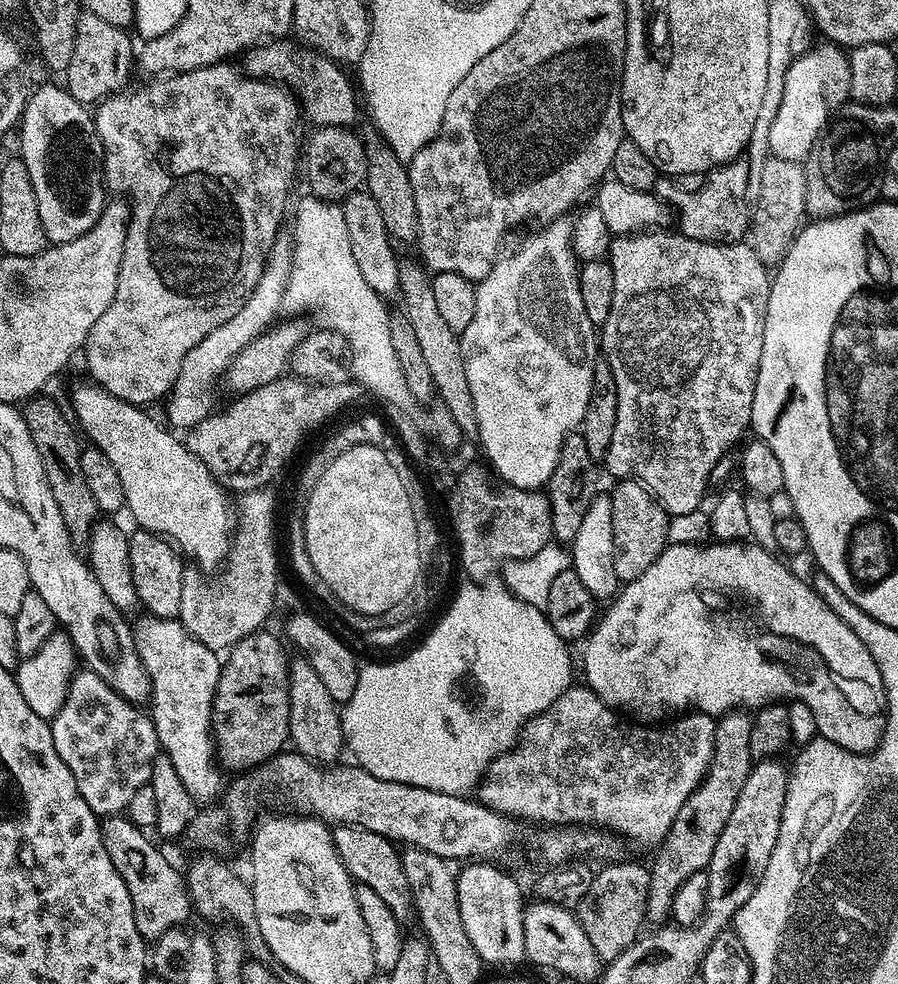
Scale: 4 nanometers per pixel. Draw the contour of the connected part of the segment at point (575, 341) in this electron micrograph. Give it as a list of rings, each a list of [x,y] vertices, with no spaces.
[[[561,218],[543,225],[541,232],[528,236],[512,253],[501,255],[497,259],[494,270],[486,274],[476,284],[476,301],[474,302],[474,319],[470,326],[459,333],[462,346],[462,358],[466,362],[466,379],[470,381],[470,394],[474,397],[474,414],[478,414],[478,441],[484,447],[484,456],[492,463],[491,471],[510,488],[530,488],[540,490],[547,485],[554,468],[558,464],[559,451],[563,448],[569,435],[579,429],[584,421],[586,406],[590,402],[590,390],[594,382],[594,366],[598,359],[598,328],[590,322],[586,315],[586,305],[582,303],[580,289],[580,264],[576,259],[576,252],[572,248],[573,221]]]

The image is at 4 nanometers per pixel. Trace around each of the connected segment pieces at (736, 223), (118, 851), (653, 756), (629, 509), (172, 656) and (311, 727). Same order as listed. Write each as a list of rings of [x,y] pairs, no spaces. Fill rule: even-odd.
[[[741,158],[721,168],[711,168],[693,176],[657,175],[654,189],[674,213],[681,236],[705,240],[711,244],[735,244],[750,232],[750,193],[748,190],[748,162]]]
[[[117,814],[107,817],[100,825],[102,846],[106,846],[106,854],[110,854],[110,862],[114,862],[114,870],[122,874],[122,882],[126,882],[126,890],[130,890],[130,906],[134,906],[134,922],[138,926],[138,934],[142,934],[145,942],[155,942],[162,934],[172,928],[187,925],[188,915],[193,915],[191,894],[185,884],[181,869],[176,869],[162,853],[156,849],[151,835],[145,829],[134,826],[127,815]]]
[[[587,686],[567,688],[545,712],[529,720],[516,745],[489,766],[478,785],[478,799],[495,812],[520,822],[533,820],[540,824],[536,826],[595,826],[607,828],[628,842],[659,845],[672,829],[686,798],[704,781],[714,754],[716,720],[699,710],[681,716],[681,720],[665,728],[645,726],[625,718]]]
[[[622,480],[610,492],[614,510],[614,574],[621,582],[627,582],[646,574],[650,566],[668,547],[669,514],[652,496],[644,484],[636,480]]]
[[[147,614],[141,615],[141,617],[140,621],[135,621],[134,635],[136,638],[136,649],[142,658],[142,666],[146,666],[146,674],[150,678],[150,686],[152,687],[152,695],[150,697],[150,715],[154,722],[156,737],[160,743],[163,755],[168,756],[170,758],[170,762],[174,762],[174,770],[178,770],[178,778],[182,778],[182,786],[186,786],[186,790],[191,794],[193,801],[195,801],[197,805],[208,804],[216,795],[219,797],[226,788],[226,780],[224,782],[223,778],[220,777],[220,774],[222,774],[222,768],[217,761],[216,742],[213,739],[212,732],[212,707],[214,706],[215,691],[218,688],[219,674],[222,665],[221,657],[218,655],[216,650],[208,649],[206,645],[189,634],[186,629],[184,629],[179,619],[167,620],[166,618],[158,618],[157,616],[150,616]]]
[[[296,658],[291,661],[288,673],[290,674],[290,744],[295,751],[300,752],[307,760],[315,760],[317,764],[332,766],[337,763],[336,760],[340,756],[340,751],[345,751],[344,731],[342,730],[342,722],[340,721],[341,709],[334,702],[334,698],[330,698],[326,685],[322,683],[318,674],[314,674],[314,666],[310,666],[310,662],[303,658]]]

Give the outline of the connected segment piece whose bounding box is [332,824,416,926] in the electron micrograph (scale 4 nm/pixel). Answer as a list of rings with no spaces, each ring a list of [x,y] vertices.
[[[342,824],[332,828],[332,837],[338,850],[338,858],[346,866],[357,885],[374,890],[386,906],[390,906],[390,914],[398,918],[402,926],[414,920],[416,907],[413,904],[411,884],[407,881],[406,871],[403,869],[401,849],[393,841],[387,840],[382,834],[374,834],[356,824]]]

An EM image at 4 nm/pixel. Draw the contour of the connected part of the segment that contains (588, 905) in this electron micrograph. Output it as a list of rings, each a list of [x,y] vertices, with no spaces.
[[[605,863],[601,867],[604,869],[593,875],[590,890],[586,890],[586,898],[582,898],[574,909],[582,930],[586,930],[586,938],[590,938],[601,962],[617,960],[635,940],[640,939],[640,927],[646,924],[650,871],[645,865],[643,868],[640,864],[622,863]]]

